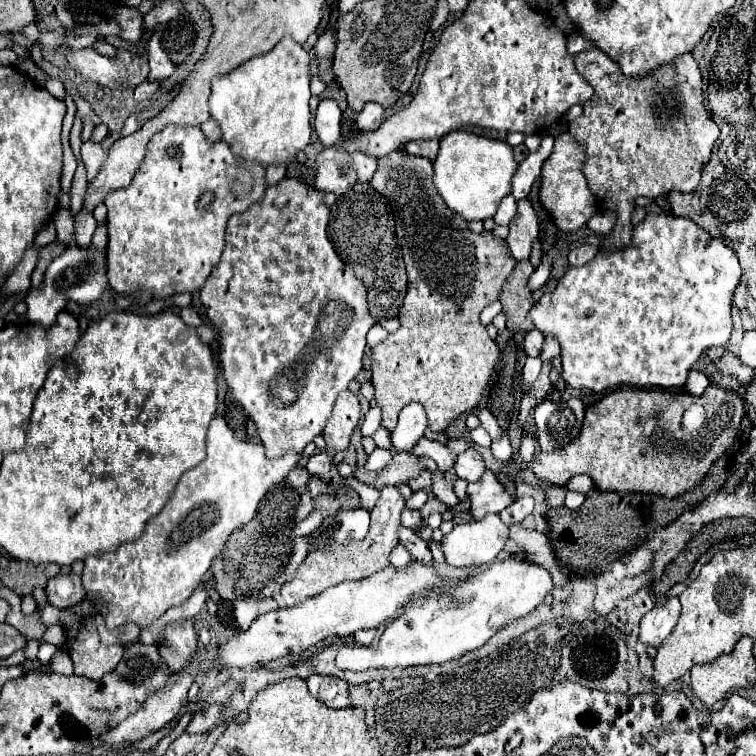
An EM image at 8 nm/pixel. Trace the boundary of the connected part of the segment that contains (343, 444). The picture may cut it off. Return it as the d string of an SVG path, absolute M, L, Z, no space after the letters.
M341 392L335 402L333 416L329 418L323 432L329 454L337 454L349 448L349 438L355 426L359 424L359 418L361 418L361 406L357 396L353 392Z

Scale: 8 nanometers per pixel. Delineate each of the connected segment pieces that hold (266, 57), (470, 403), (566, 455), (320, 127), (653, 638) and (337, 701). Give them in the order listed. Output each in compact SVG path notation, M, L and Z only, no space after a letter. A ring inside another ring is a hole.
M285 36L267 54L255 56L229 74L213 78L209 112L219 122L223 140L235 156L271 166L287 162L305 150L311 138L307 66L309 54L291 36Z
M395 150L377 162L379 166L371 184L389 200L393 208L397 240L401 244L409 276L407 294L399 308L401 330L389 334L389 338L377 344L371 352L371 384L375 386L377 406L383 410L381 426L391 432L397 426L399 412L409 402L421 402L427 412L429 428L433 432L445 432L455 418L463 412L473 412L473 408L479 406L491 382L499 362L499 348L489 338L479 314L485 306L499 298L501 286L517 262L509 254L505 240L493 236L493 232L471 232L463 216L445 206L443 198L435 190L433 164L427 158L411 156L405 150Z
M711 384L699 400L691 394L673 394L663 390L649 392L649 390L637 390L633 386L621 386L619 390L607 394L601 402L587 408L581 432L569 446L555 452L543 452L541 448L537 448L533 460L533 474L539 480L555 486L565 486L575 474L587 474L593 478L593 484L599 490L645 492L645 494L659 494L665 498L677 498L699 486L705 474L709 472L709 468L713 466L713 462L733 444L743 414L745 414L743 402L737 396L737 392L719 388L715 384ZM695 402L703 404L707 412L707 422L697 436L689 436L683 430L681 420L683 420L683 412Z
M321 100L315 114L315 132L325 148L331 148L341 138L341 110L335 100Z
M669 598L663 606L657 606L651 612L647 612L639 624L639 640L645 644L645 648L659 648L663 640L673 632L679 614L679 598Z
M315 674L307 680L307 686L309 686L309 692L329 708L339 708L339 710L341 708L353 708L349 694L347 694L349 688L339 678Z

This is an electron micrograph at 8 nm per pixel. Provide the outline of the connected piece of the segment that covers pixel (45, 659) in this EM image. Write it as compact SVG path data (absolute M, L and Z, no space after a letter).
M41 642L39 645L38 659L42 664L47 664L50 662L51 658L58 649L53 644L47 642Z

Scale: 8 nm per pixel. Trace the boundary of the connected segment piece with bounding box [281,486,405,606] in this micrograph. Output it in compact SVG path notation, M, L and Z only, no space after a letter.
M385 486L381 490L381 498L377 506L371 510L371 528L369 534L359 542L349 542L333 546L333 548L315 548L309 552L305 562L299 566L295 578L281 588L281 598L287 606L297 606L305 598L319 596L331 586L337 586L347 580L365 580L375 572L387 568L391 550L399 544L399 526L401 526L401 512L405 508L405 498L399 494L395 486Z

